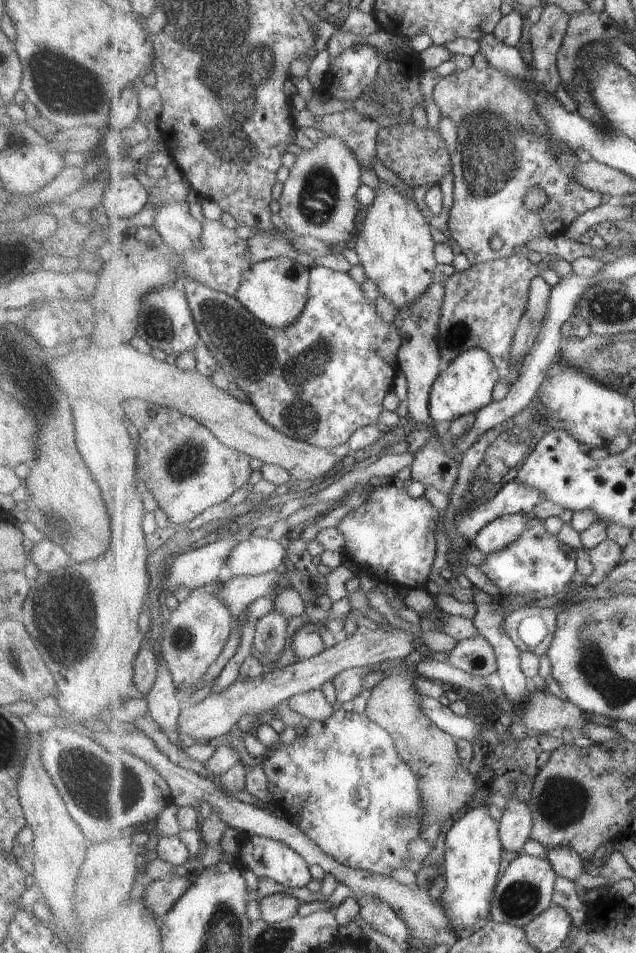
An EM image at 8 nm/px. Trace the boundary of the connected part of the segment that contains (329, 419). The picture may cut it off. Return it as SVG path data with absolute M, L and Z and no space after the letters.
M317 265L310 268L309 298L304 313L288 327L281 328L261 322L236 296L191 279L180 266L175 268L175 276L188 296L199 338L205 338L205 344L217 356L217 367L230 377L233 388L242 390L243 400L253 404L271 426L291 438L332 449L347 443L361 427L378 424L384 411L383 398L393 388L399 370L398 352L407 335L394 322L387 324L377 314L374 303L365 300L360 284L349 274Z

